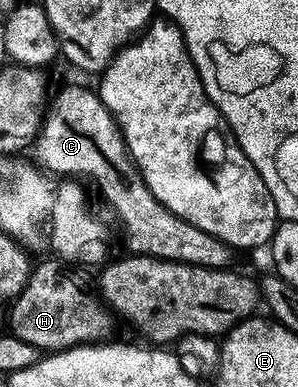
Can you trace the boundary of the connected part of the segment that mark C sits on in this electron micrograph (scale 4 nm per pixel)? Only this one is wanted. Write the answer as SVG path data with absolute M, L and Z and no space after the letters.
M86 87L64 88L58 104L55 107L53 104L48 118L42 124L42 130L36 136L37 143L37 162L47 172L58 177L87 175L94 179L103 197L114 206L126 230L126 243L133 254L150 255L153 259L167 259L217 271L233 264L230 262L236 255L235 248L220 241L220 237L212 237L204 233L204 229L196 229L196 225L176 217L167 207L160 205L156 197L152 197L134 160L126 152L126 143L122 140L118 122L110 116L110 110L103 105L97 90L90 88L89 91Z

